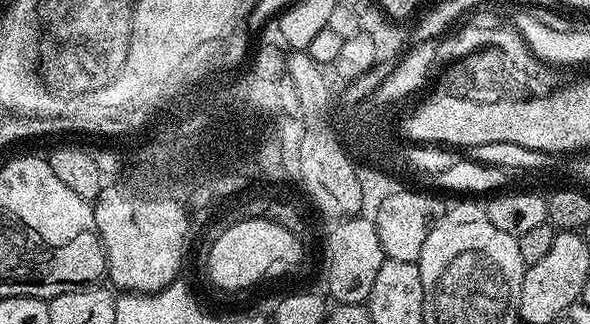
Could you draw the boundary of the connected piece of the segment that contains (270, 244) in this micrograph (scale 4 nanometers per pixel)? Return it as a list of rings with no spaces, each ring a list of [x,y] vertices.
[[[270,217],[237,218],[232,231],[224,233],[213,248],[206,252],[208,275],[216,287],[224,291],[240,291],[263,281],[267,275],[280,275],[300,263],[302,239],[280,226]]]

